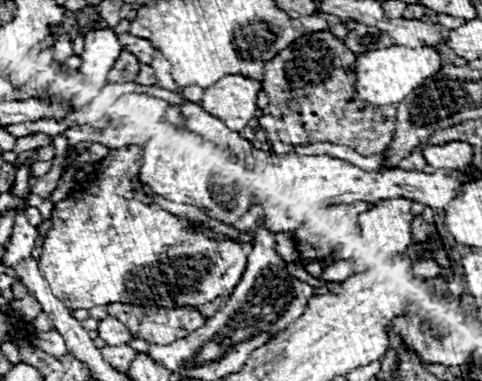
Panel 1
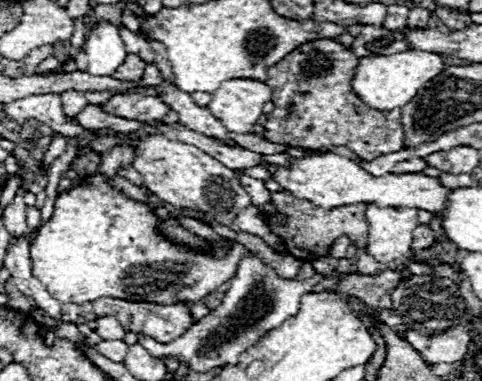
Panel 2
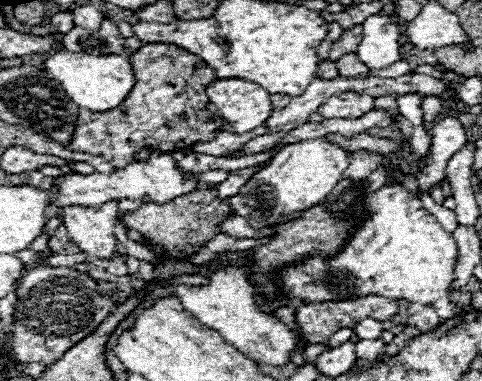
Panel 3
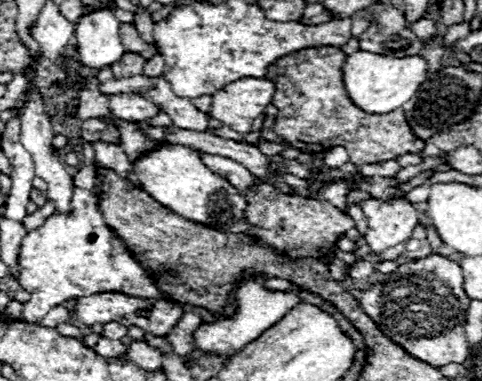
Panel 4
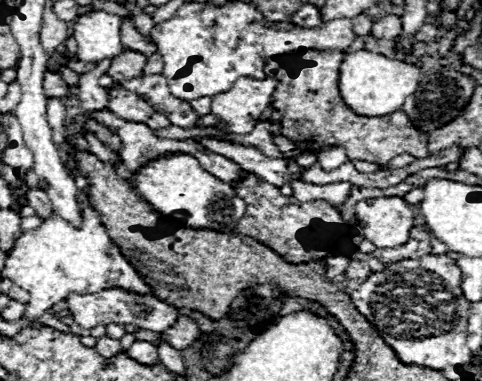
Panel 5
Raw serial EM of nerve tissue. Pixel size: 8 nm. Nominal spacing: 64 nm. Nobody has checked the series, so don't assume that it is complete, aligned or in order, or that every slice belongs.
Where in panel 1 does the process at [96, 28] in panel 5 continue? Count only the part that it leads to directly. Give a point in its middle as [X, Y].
[101, 52]

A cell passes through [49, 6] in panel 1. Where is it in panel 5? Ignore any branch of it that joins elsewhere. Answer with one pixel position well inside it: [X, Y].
[54, 33]

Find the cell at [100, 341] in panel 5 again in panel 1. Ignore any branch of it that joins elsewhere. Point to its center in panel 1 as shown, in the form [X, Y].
[121, 357]

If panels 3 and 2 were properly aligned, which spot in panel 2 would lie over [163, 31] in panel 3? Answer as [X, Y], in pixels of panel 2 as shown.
[318, 31]

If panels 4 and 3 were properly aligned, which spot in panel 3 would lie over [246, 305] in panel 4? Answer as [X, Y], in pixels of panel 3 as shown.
[235, 305]

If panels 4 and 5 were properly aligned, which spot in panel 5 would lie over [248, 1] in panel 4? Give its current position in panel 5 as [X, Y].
[248, 1]

